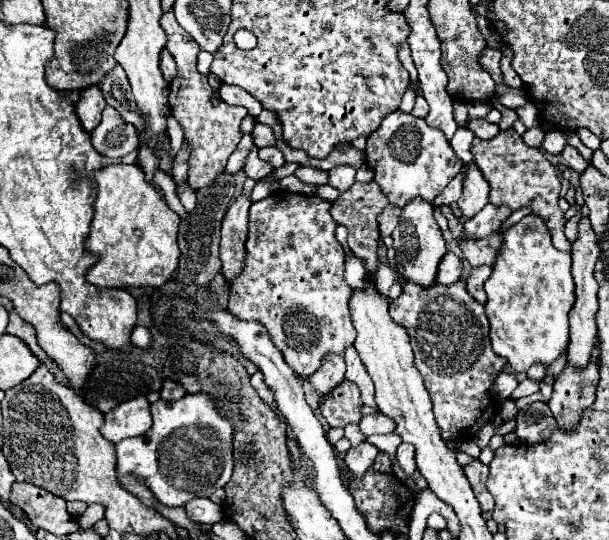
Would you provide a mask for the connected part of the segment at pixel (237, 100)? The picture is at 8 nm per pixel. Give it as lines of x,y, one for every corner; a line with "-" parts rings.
222,85
220,87
220,97
224,103
228,105
240,105
248,109
248,115
252,115
254,119
260,115
262,111
262,103
258,103
258,99
254,99
252,95
248,95
248,91
234,87
234,85

